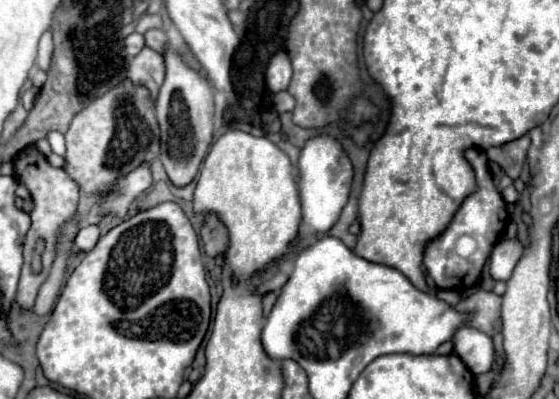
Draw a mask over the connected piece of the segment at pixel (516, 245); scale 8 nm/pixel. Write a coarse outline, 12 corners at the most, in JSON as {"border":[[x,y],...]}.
{"border":[[501,239],[491,253],[491,277],[507,281],[521,259],[519,239]]}

